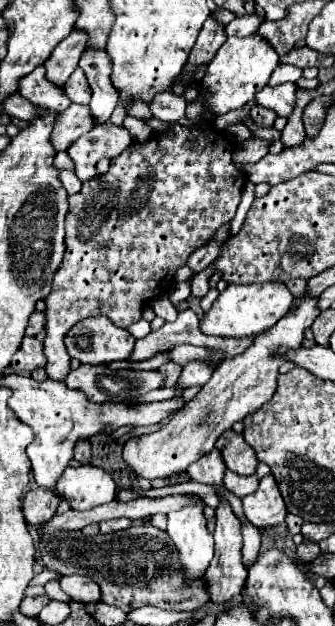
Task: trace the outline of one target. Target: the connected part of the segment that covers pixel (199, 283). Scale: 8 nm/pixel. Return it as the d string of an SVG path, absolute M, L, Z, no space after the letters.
M210 265L206 270L202 270L202 272L198 272L198 274L194 274L194 276L190 278L190 290L192 290L192 296L202 298L202 296L208 292L208 280L210 280L212 274L214 274L214 268Z

